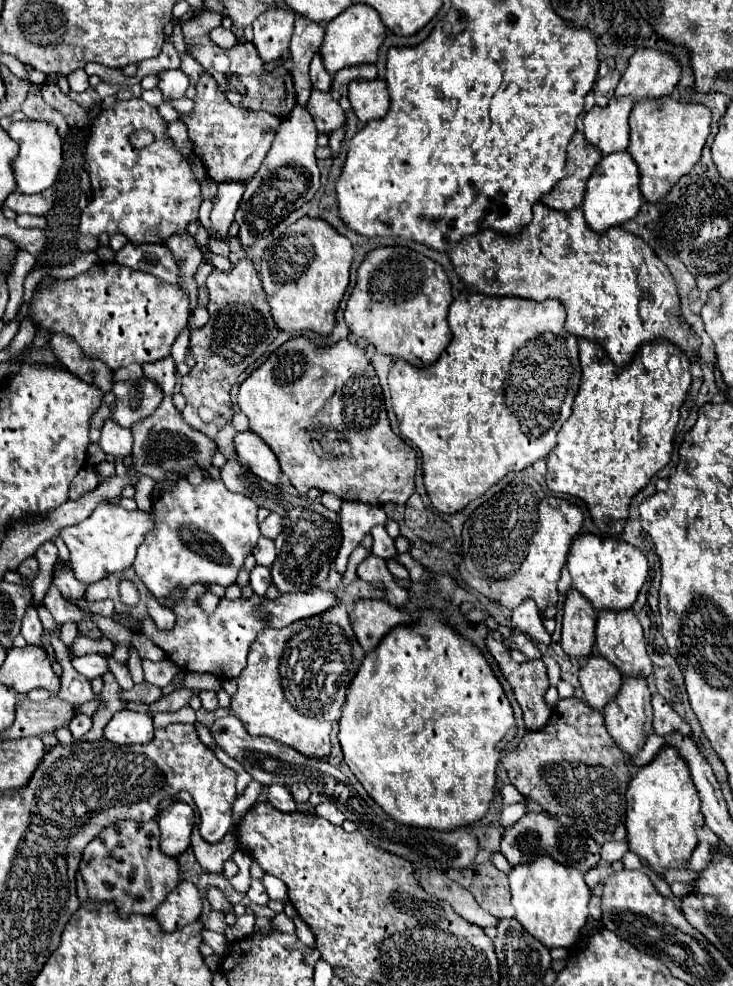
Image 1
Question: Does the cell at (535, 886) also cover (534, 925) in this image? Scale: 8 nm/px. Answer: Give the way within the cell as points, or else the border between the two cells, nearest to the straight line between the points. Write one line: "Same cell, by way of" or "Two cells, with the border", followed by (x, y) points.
Same cell, by way of (541, 899), (530, 918)

